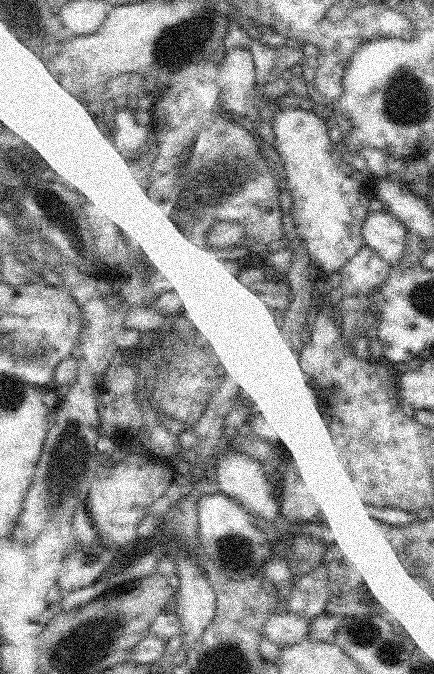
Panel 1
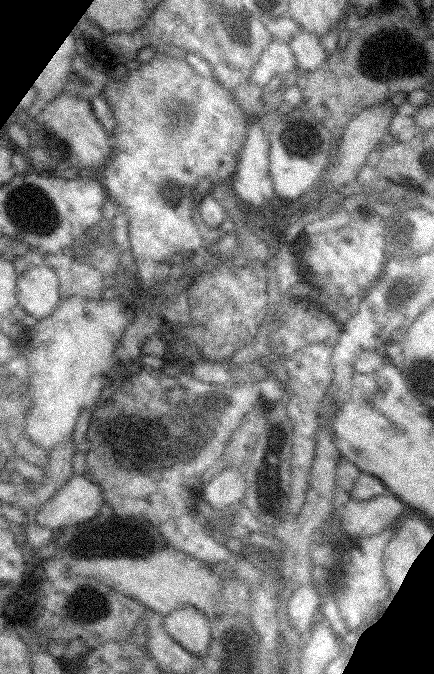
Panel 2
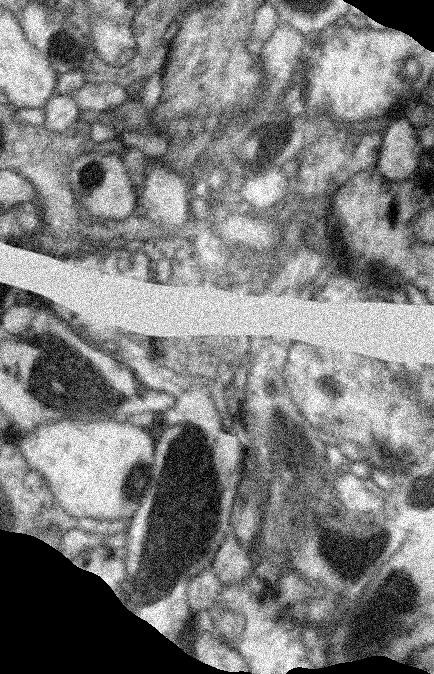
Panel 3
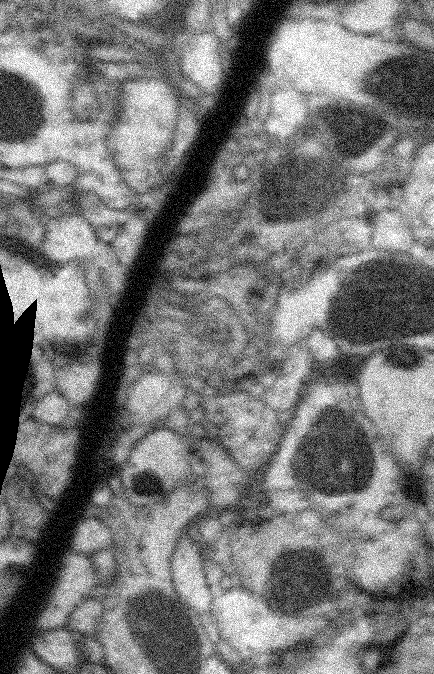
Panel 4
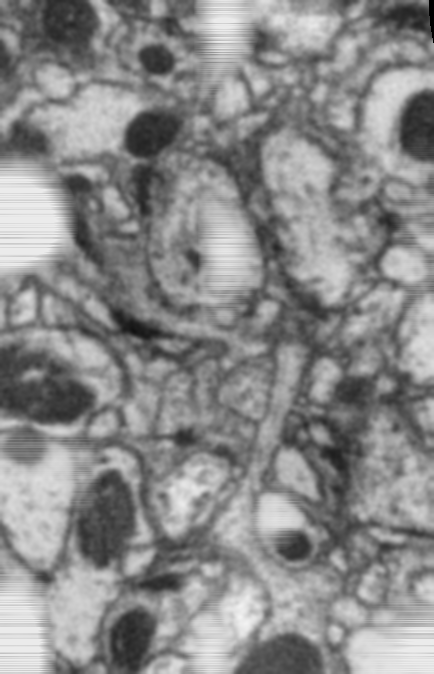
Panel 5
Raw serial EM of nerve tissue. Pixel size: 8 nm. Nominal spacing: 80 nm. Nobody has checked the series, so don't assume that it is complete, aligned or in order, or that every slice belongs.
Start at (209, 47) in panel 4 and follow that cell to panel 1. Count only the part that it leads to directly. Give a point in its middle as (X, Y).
(234, 80)

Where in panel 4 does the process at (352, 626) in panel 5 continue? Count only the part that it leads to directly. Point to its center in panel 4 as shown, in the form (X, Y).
(90, 534)

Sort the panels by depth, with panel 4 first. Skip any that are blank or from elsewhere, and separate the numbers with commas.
4, 3, 5, 1, 2

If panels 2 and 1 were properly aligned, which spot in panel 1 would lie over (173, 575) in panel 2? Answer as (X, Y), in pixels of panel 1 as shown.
(131, 42)

